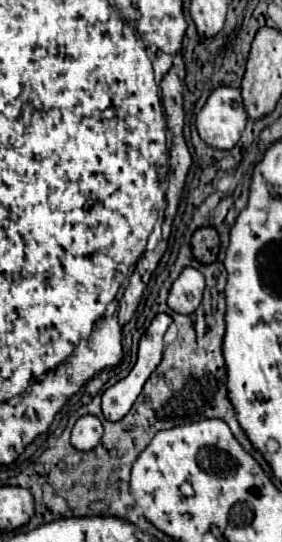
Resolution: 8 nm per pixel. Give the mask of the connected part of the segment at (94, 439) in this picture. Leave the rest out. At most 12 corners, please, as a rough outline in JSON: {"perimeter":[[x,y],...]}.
{"perimeter":[[95,415],[77,419],[71,431],[71,445],[91,451],[103,435]]}

